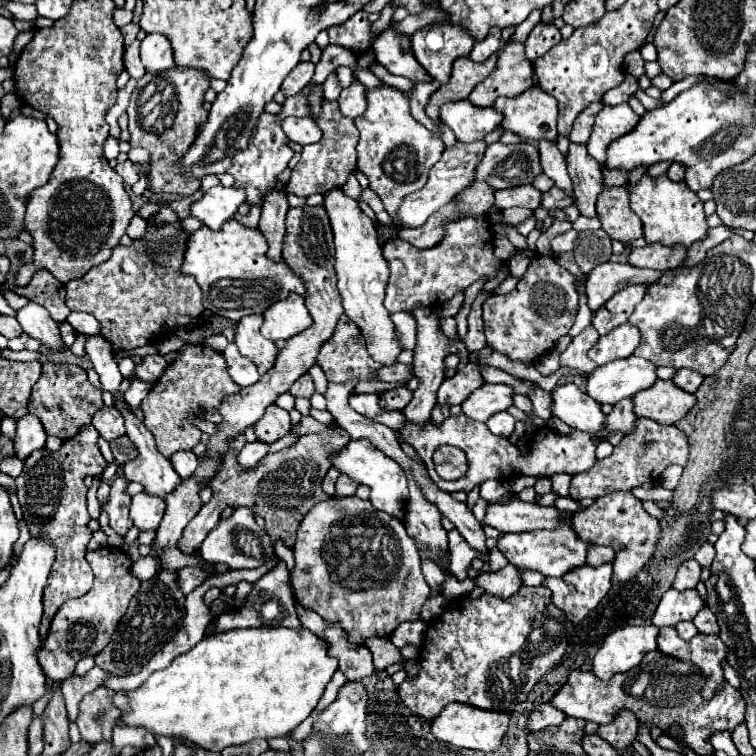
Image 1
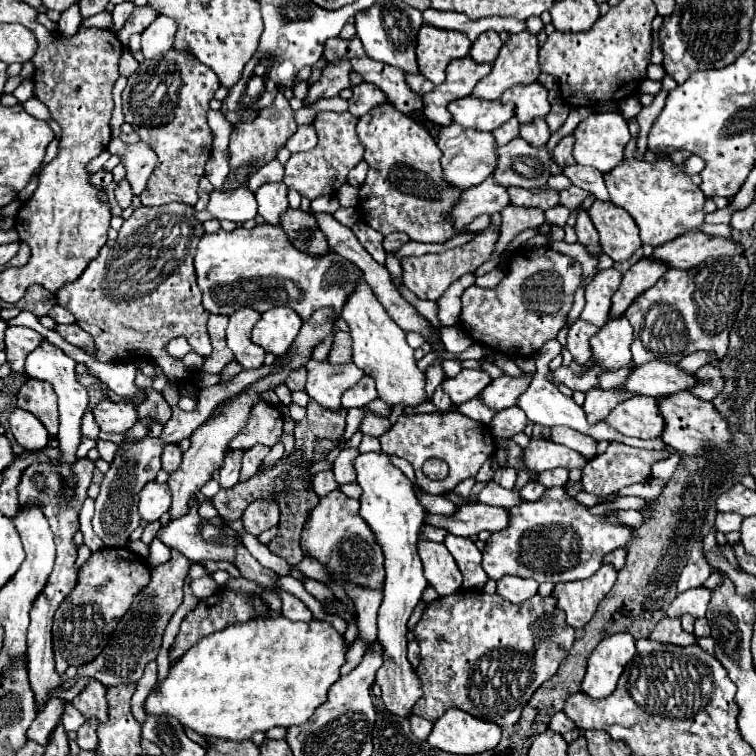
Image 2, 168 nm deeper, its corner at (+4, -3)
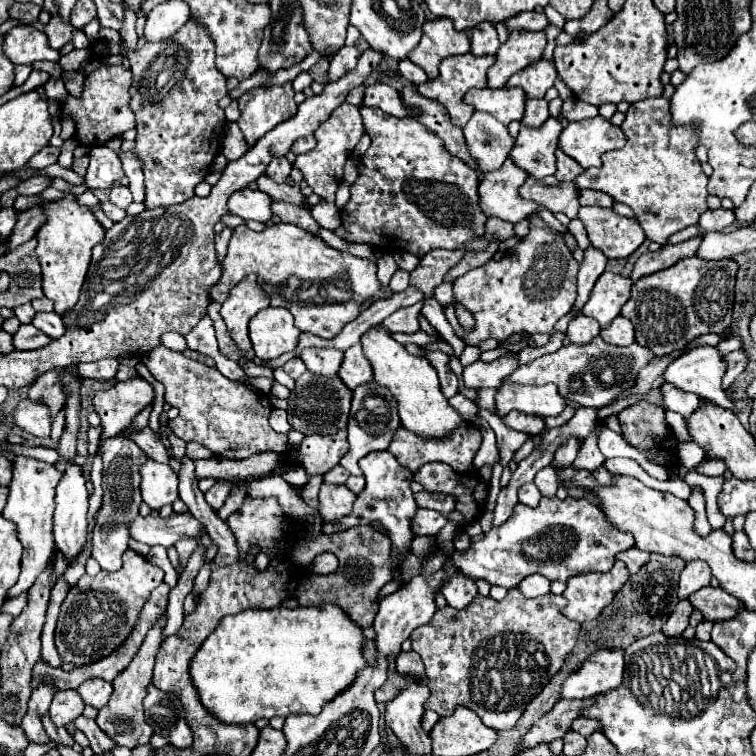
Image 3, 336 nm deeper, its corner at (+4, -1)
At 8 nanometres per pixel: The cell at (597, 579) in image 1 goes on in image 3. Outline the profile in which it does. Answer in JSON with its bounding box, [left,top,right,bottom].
[562,560,630,624]

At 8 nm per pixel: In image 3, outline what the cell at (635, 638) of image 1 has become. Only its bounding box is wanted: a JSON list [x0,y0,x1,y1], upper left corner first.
[562,650,624,698]

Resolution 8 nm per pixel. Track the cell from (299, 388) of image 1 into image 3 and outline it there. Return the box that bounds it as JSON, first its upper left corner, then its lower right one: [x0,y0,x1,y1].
[282,358,306,380]

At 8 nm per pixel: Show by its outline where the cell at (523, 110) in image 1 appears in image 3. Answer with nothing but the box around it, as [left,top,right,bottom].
[506,60,556,98]

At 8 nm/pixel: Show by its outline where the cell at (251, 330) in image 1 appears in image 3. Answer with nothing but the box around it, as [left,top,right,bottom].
[220,276,270,352]

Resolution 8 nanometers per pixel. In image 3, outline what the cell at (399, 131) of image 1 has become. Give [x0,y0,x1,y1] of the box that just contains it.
[342,108,486,256]

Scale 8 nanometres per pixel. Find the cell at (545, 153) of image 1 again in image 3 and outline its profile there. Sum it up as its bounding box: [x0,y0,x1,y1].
[520,98,550,128]

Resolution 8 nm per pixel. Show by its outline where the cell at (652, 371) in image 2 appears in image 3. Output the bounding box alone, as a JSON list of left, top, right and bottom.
[664,346,735,412]

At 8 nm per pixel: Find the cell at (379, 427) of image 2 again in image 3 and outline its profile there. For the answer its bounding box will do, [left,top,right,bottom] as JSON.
[340,382,400,476]

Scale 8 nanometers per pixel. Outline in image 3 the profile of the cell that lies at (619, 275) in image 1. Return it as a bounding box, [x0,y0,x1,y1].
[582,272,630,328]

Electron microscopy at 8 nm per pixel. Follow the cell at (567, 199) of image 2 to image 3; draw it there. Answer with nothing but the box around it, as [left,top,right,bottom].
[578,190,612,208]

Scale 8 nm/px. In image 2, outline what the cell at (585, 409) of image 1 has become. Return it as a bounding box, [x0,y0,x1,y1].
[516,340,678,454]

